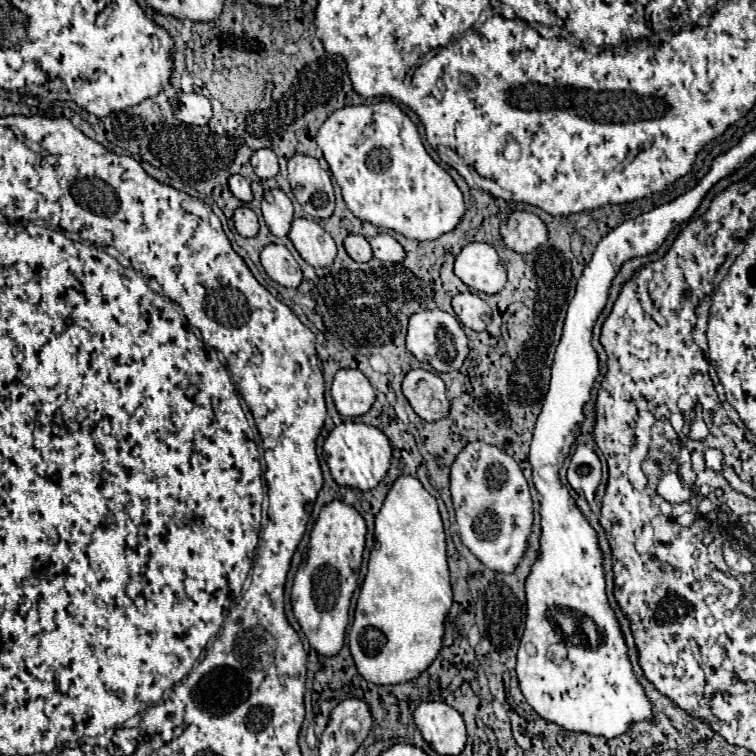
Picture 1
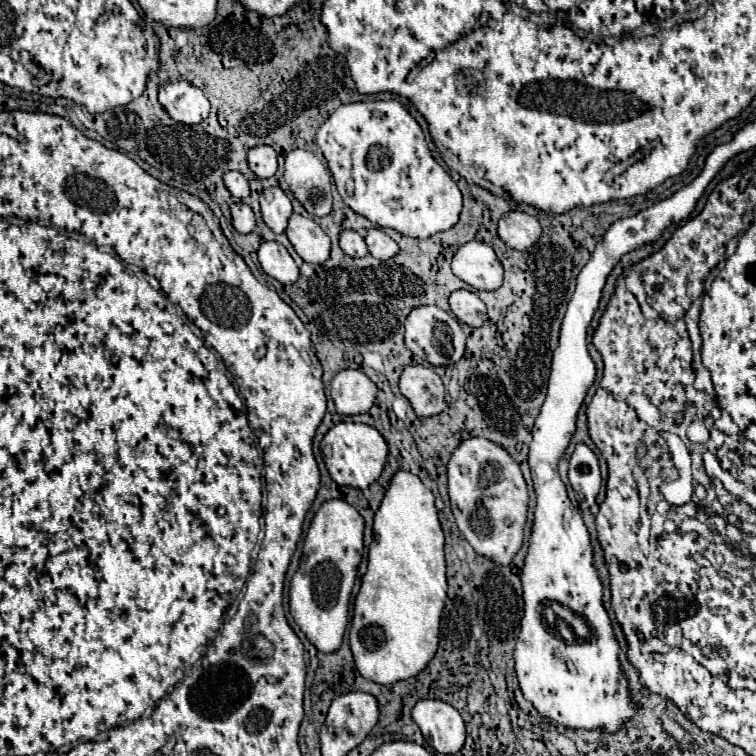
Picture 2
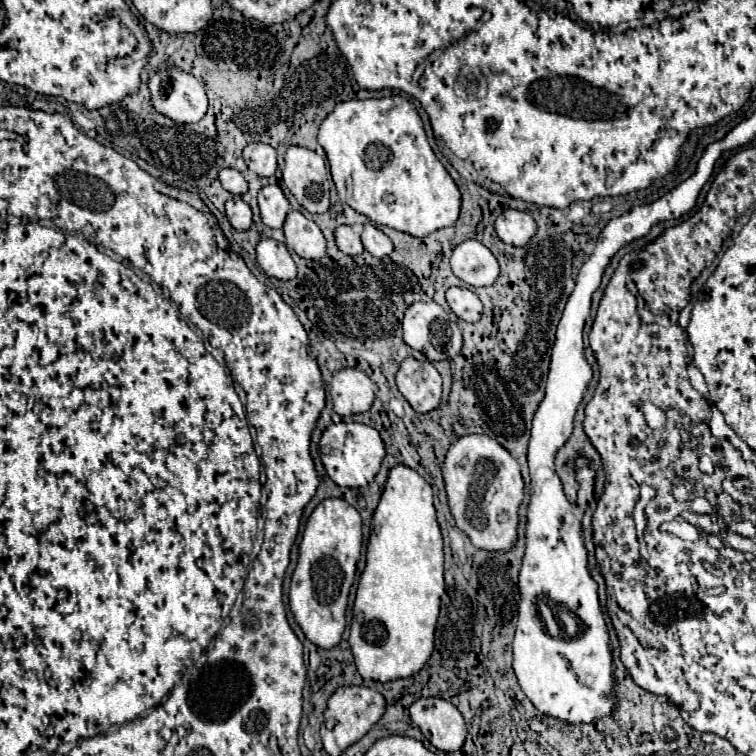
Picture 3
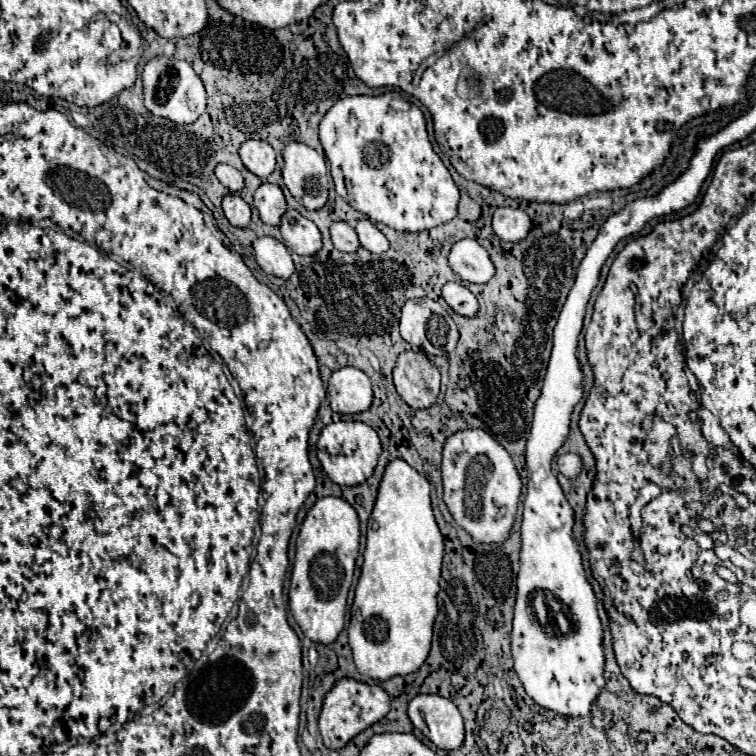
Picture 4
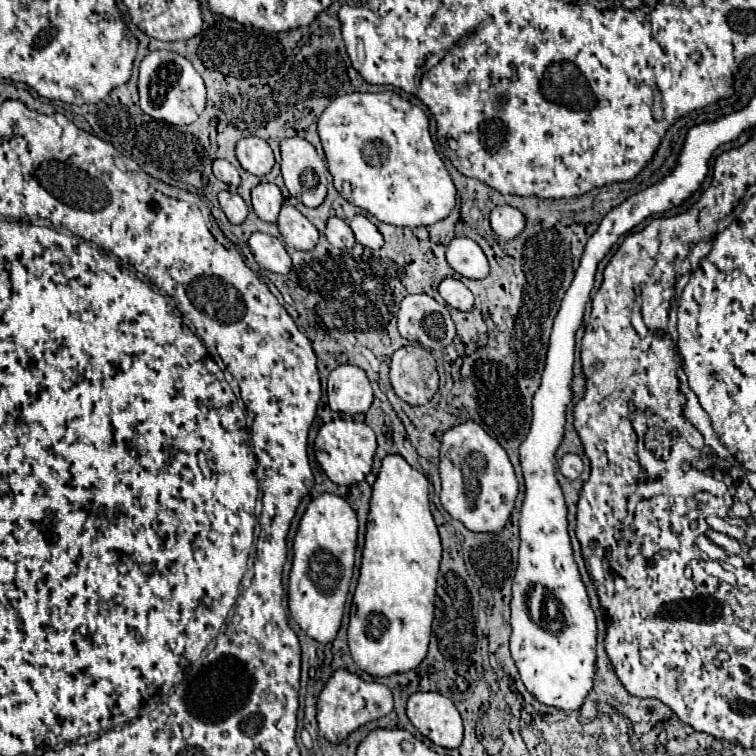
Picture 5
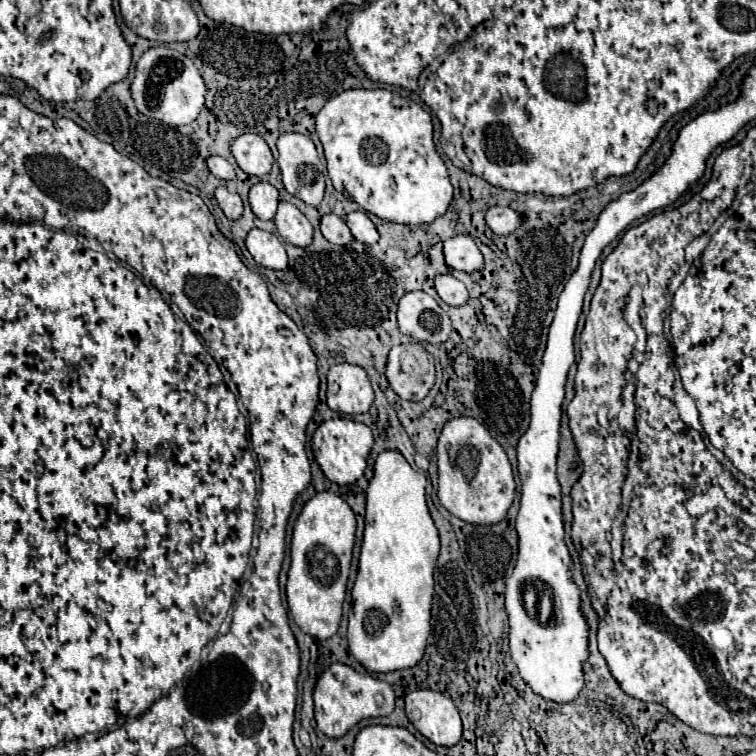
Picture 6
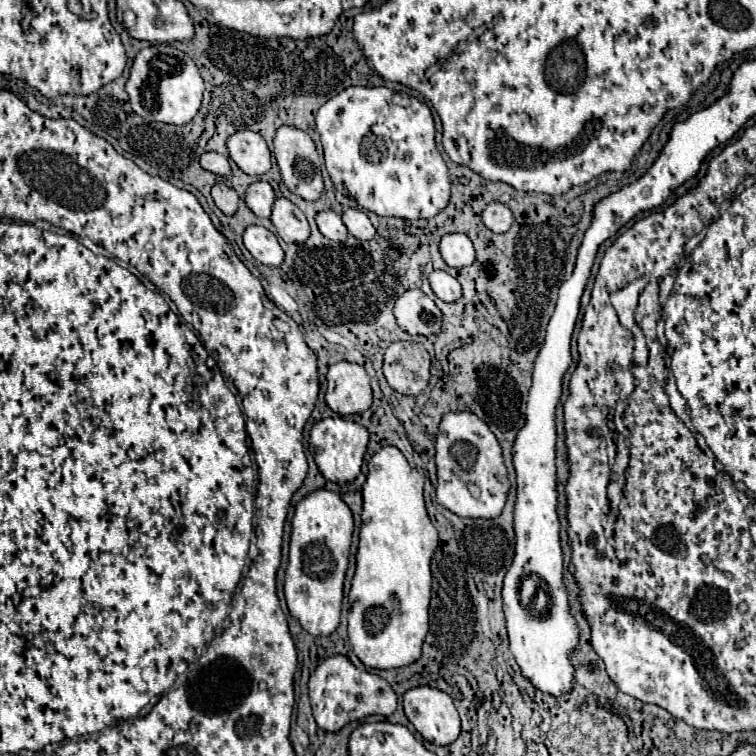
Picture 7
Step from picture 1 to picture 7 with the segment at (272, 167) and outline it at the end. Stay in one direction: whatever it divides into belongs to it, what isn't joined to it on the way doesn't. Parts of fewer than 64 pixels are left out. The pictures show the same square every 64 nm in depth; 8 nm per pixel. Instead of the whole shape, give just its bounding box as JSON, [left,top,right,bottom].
[228,130,270,176]

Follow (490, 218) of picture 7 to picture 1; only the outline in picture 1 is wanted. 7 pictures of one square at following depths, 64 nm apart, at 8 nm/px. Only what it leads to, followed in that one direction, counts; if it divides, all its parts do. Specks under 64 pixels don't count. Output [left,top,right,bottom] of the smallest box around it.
[500,212,548,254]

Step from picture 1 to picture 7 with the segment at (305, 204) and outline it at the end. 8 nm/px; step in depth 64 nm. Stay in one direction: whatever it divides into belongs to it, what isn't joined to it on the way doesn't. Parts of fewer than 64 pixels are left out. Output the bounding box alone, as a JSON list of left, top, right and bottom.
[274,126,324,202]

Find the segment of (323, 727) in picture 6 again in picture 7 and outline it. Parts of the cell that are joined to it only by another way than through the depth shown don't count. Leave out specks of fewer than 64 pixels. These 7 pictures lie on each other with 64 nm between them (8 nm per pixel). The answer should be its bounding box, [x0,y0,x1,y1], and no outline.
[308,656,396,732]

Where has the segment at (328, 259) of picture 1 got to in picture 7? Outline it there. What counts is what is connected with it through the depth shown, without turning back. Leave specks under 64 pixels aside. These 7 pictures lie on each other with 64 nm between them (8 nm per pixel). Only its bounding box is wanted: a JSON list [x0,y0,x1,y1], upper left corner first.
[270,198,310,244]

